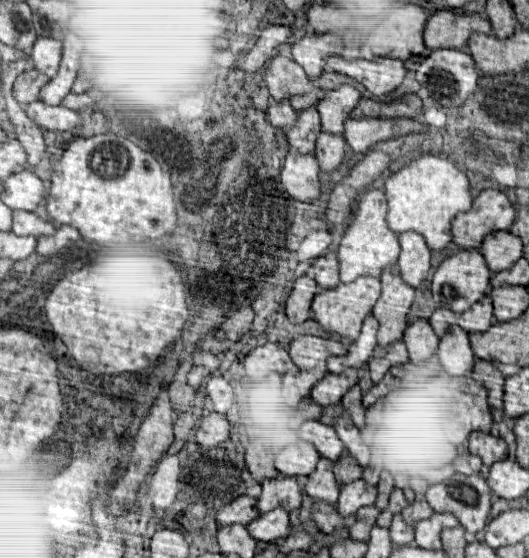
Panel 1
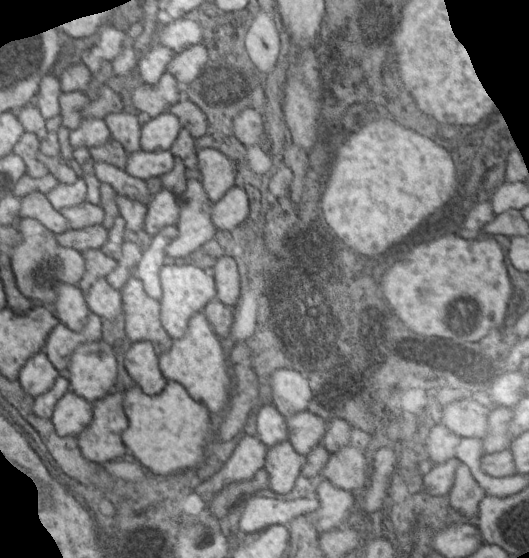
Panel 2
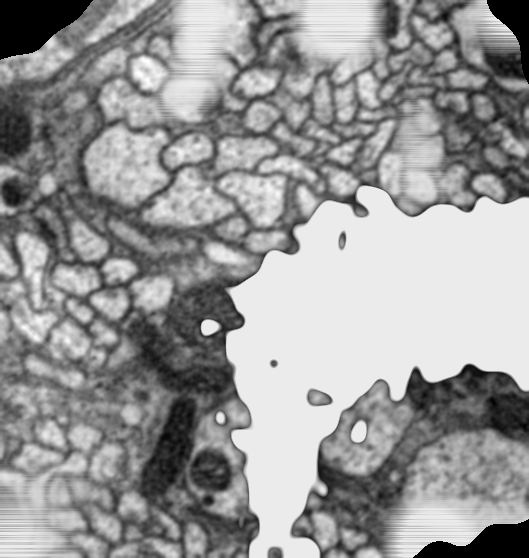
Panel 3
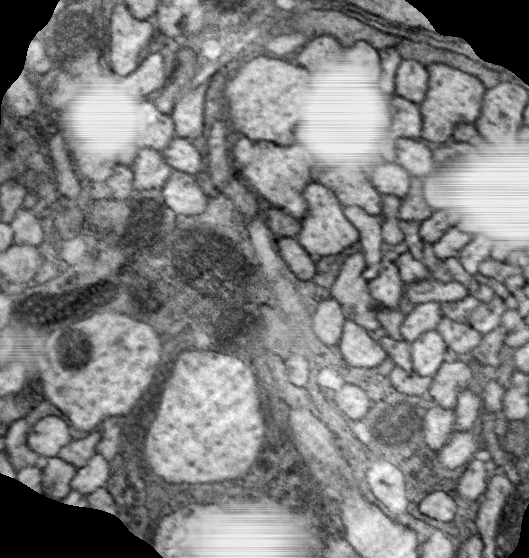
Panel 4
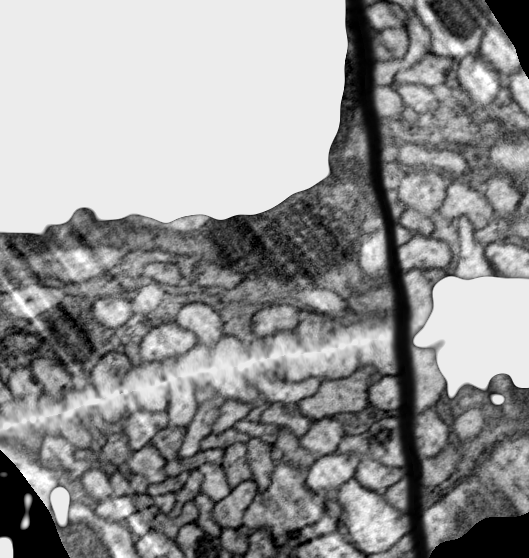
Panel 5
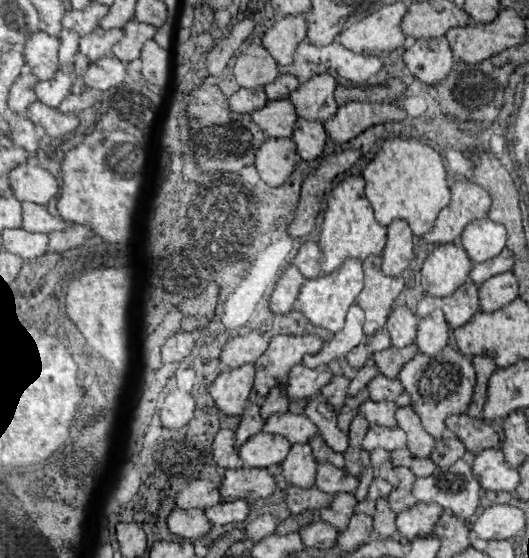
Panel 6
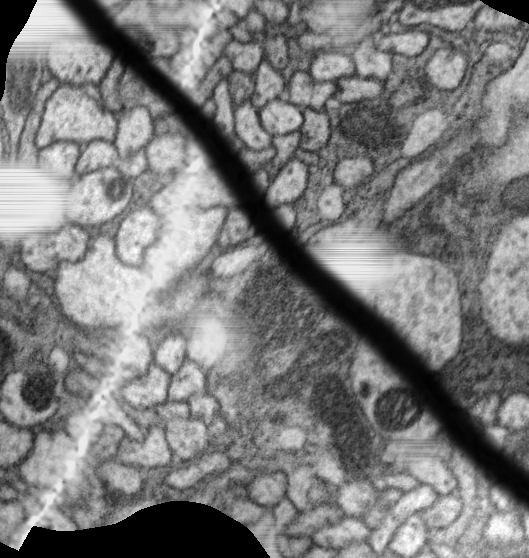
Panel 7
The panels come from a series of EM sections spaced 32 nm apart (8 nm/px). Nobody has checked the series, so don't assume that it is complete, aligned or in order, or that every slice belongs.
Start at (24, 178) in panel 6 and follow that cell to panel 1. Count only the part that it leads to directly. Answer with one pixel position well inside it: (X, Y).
(23, 193)

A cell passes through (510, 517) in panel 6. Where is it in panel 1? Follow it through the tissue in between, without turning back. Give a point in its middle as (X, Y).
(512, 527)

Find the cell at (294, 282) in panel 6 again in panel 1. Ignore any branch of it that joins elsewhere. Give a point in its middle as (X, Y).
(299, 304)

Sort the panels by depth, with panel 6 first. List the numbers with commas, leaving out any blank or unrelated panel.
6, 4, 2, 3, 5, 7, 1

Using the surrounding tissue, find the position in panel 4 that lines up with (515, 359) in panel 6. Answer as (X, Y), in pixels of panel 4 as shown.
(477, 102)

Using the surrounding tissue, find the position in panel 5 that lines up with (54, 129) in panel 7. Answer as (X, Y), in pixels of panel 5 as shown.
(394, 523)

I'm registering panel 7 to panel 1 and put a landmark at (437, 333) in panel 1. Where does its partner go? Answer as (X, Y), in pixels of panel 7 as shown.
(143, 153)

